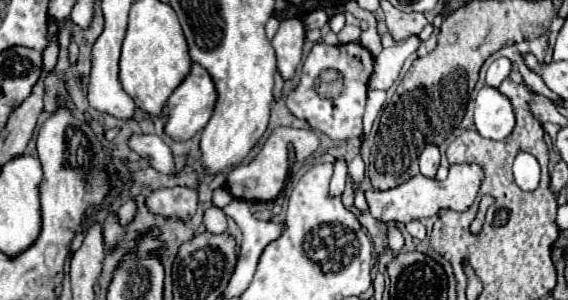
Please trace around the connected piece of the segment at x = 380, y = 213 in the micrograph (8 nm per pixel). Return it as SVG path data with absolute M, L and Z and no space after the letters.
M456 163L450 167L450 175L446 181L436 181L428 179L424 175L416 175L410 181L386 189L386 191L376 191L370 189L366 191L366 201L370 207L370 213L374 219L382 223L410 223L414 219L426 219L436 215L440 209L454 209L454 211L468 211L478 195L480 183L484 179L484 171L476 163Z

